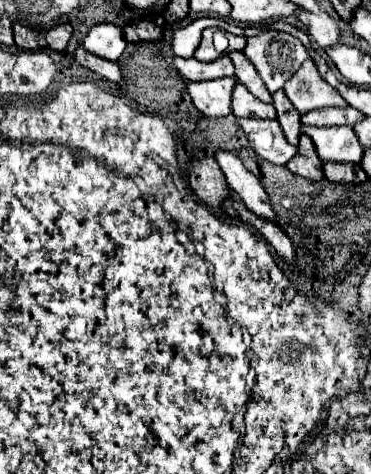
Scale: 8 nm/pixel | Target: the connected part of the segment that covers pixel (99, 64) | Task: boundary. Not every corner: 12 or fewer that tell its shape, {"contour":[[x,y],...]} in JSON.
{"contour":[[75,50],[77,64],[99,76],[119,82],[117,62],[99,58],[83,50]]}

